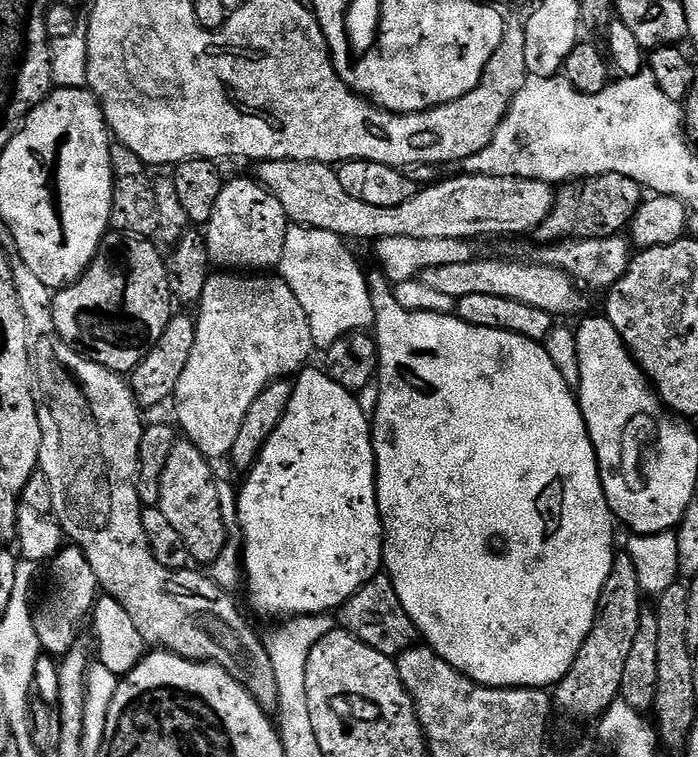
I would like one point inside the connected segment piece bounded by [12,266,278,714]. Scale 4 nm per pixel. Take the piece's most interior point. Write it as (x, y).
(91, 430)

